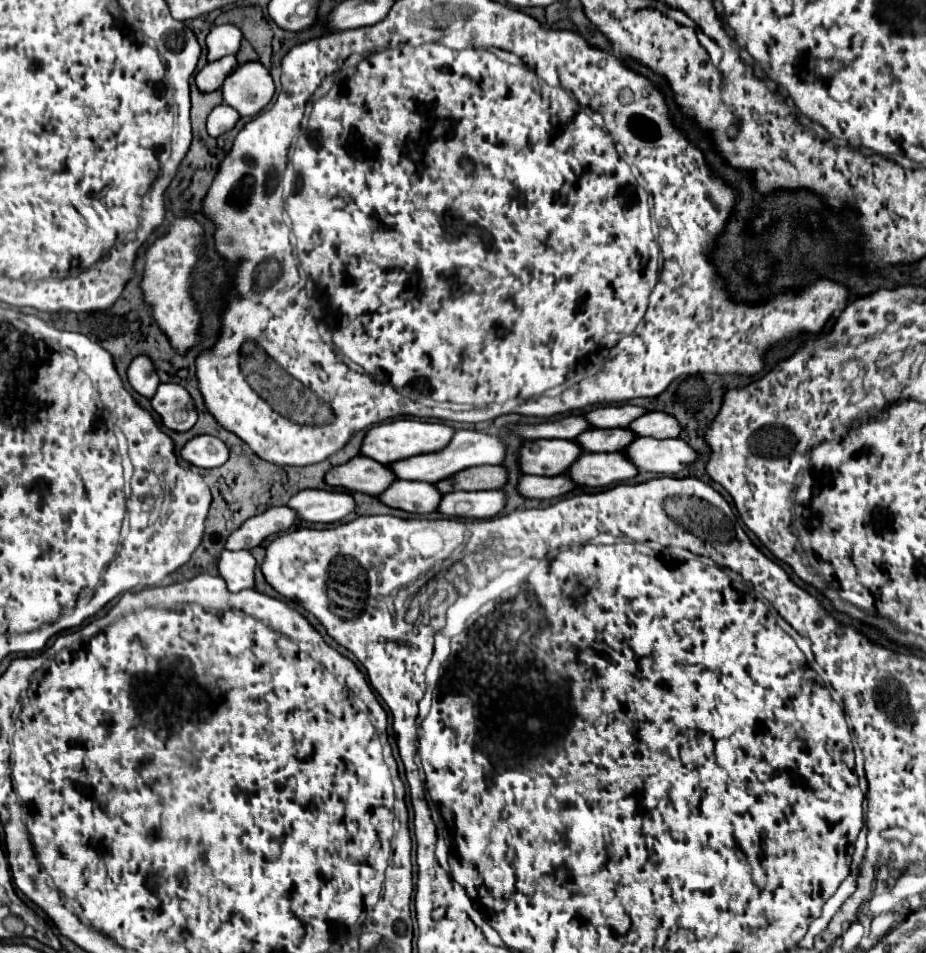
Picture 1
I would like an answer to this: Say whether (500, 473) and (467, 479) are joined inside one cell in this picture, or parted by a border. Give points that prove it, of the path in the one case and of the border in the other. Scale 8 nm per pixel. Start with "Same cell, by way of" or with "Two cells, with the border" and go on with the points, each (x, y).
Same cell, by way of (484, 474)

